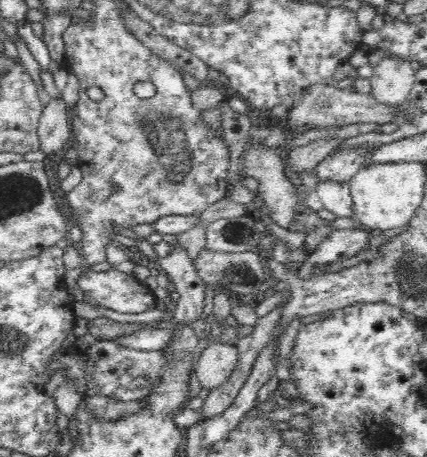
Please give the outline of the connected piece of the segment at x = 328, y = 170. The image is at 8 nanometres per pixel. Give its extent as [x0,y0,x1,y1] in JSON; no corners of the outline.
[315,147,375,183]

